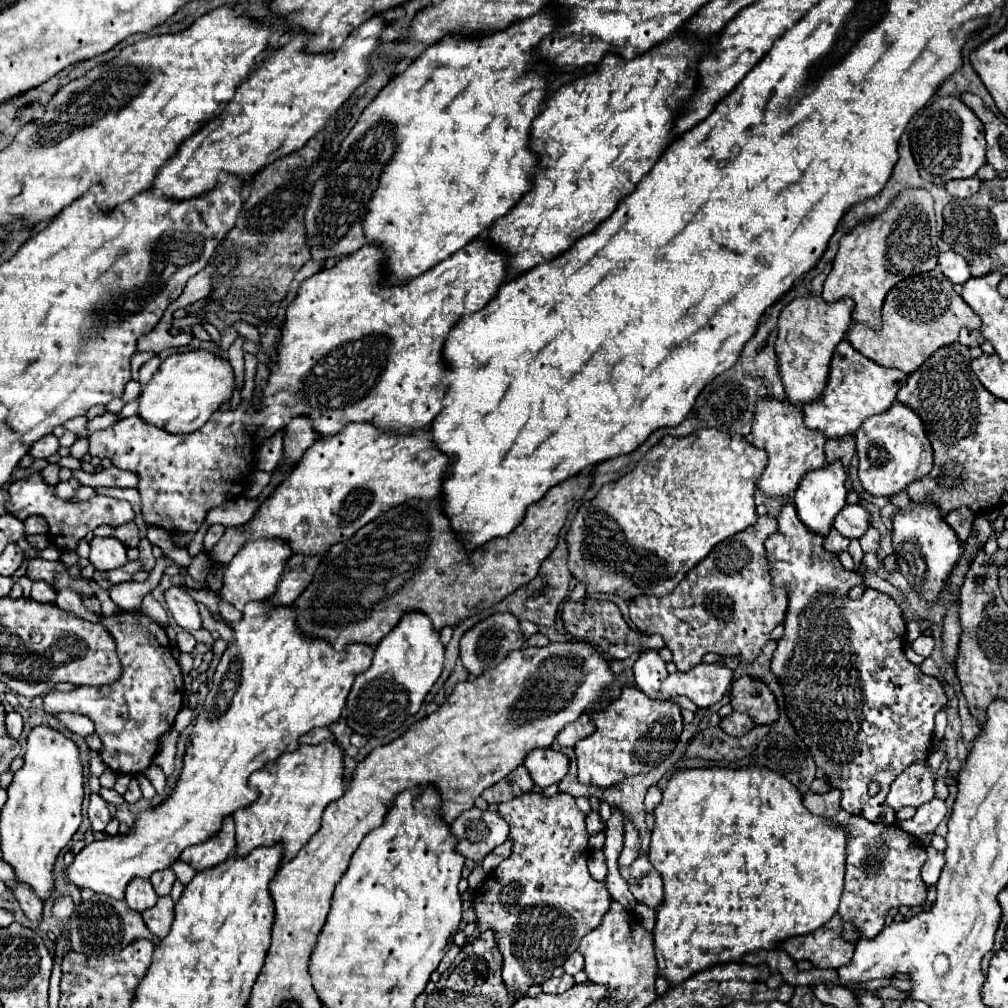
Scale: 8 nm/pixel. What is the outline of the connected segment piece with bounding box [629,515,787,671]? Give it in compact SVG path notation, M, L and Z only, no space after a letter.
M763 515L755 525L727 537L697 563L683 581L663 597L639 595L629 603L629 615L643 635L661 635L673 653L679 671L689 671L703 661L707 651L735 657L741 665L751 665L769 643L769 633L787 611L785 591L773 591L765 557L765 539L777 529L771 515Z

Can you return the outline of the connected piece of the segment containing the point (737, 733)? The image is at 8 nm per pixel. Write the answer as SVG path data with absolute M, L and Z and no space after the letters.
M731 713L729 717L721 719L719 725L727 735L733 735L733 737L743 737L747 735L747 731L755 727L755 723L751 723L751 717L743 713Z

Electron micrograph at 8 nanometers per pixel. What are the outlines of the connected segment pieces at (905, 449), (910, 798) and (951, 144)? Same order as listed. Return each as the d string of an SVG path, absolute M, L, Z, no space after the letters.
M893 403L893 407L881 415L875 415L863 423L857 441L859 455L859 479L867 493L875 497L893 497L897 493L907 491L907 487L923 479L933 469L933 449L925 435L921 419L901 403Z
M915 763L911 767L907 767L893 783L889 789L889 795L885 799L885 803L893 809L899 811L905 805L911 807L919 807L927 801L931 801L935 797L933 791L933 775L927 769L925 763Z
M937 97L917 117L911 133L911 151L925 181L945 185L953 179L967 179L987 163L985 129L979 117L957 97Z

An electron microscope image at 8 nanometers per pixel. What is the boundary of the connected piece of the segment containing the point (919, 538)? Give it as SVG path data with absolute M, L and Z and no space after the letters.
M911 503L911 509L899 511L893 515L893 549L897 557L897 565L903 577L909 581L913 589L919 589L921 599L933 607L937 605L937 595L951 579L951 573L961 557L961 543L957 535L951 531L943 515L935 505Z

